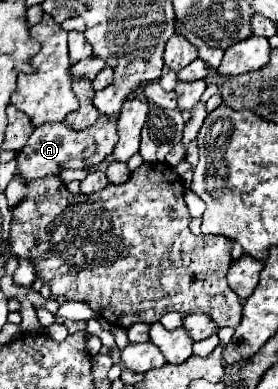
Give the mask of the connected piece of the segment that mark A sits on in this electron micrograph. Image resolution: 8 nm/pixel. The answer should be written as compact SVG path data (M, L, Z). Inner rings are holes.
M98 116L98 120L86 128L86 130L72 130L68 124L58 122L58 124L42 124L34 128L26 148L18 152L16 162L18 162L18 176L22 182L34 180L34 178L44 178L50 174L60 174L64 168L90 168L94 164L100 164L114 148L118 134L116 134L116 116Z

